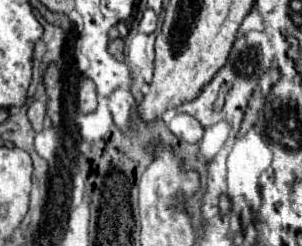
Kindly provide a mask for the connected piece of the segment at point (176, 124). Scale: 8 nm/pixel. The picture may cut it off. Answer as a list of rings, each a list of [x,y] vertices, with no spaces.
[[[175,116],[169,122],[169,130],[183,142],[199,142],[203,136],[203,126],[199,126],[199,122],[195,122],[195,118],[191,116]]]

